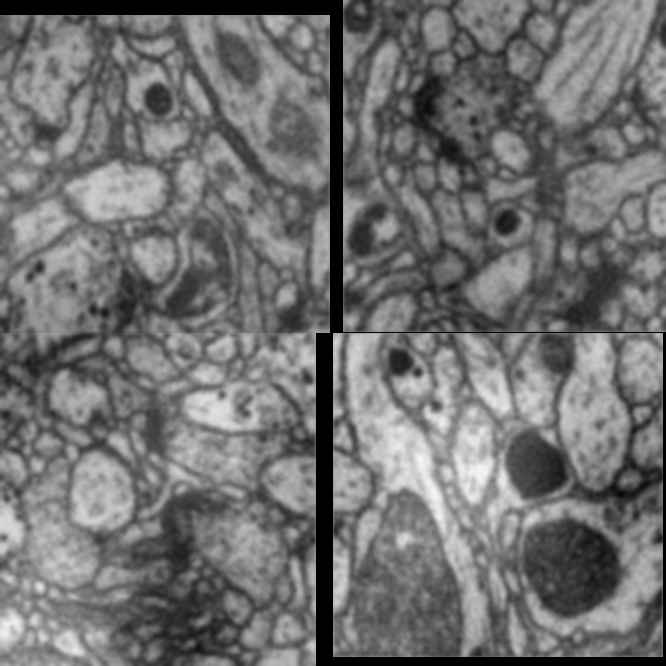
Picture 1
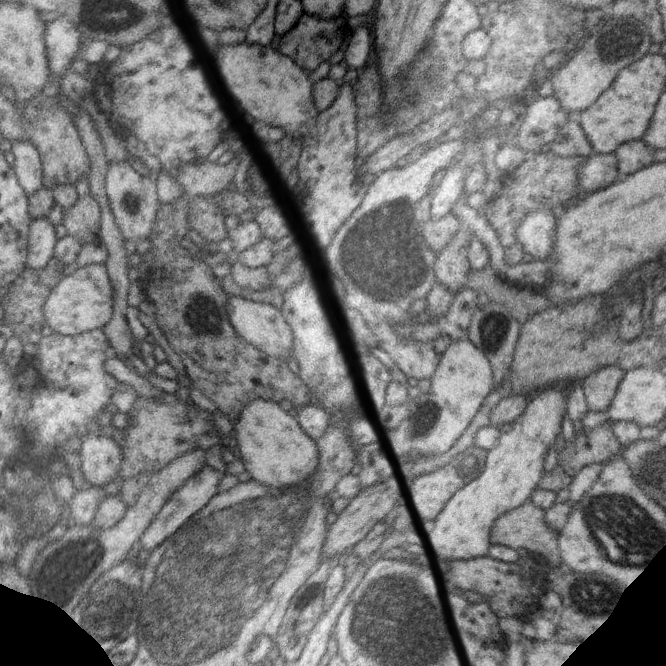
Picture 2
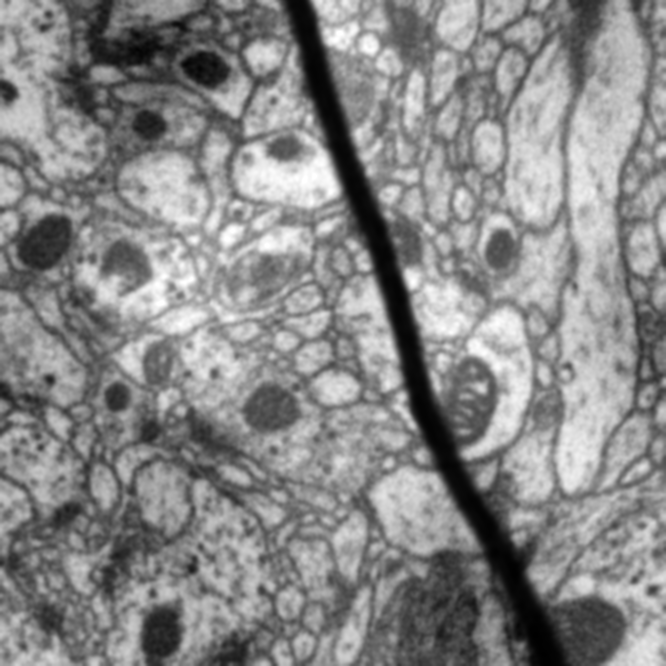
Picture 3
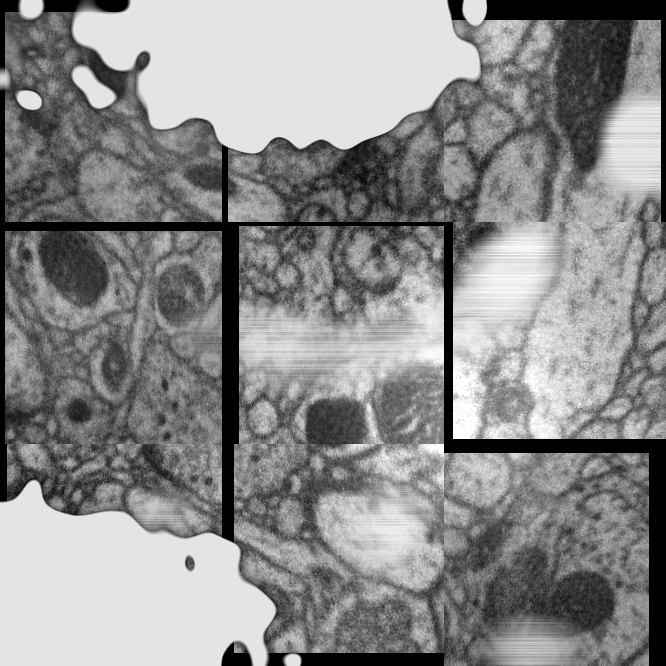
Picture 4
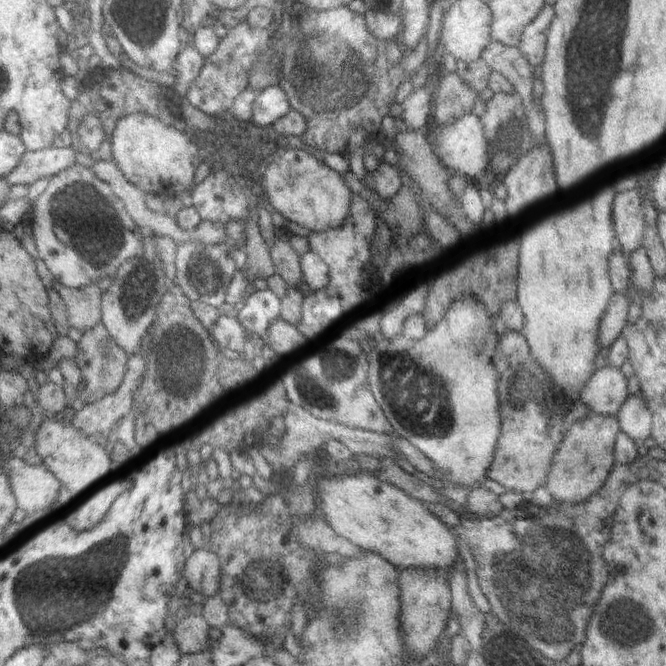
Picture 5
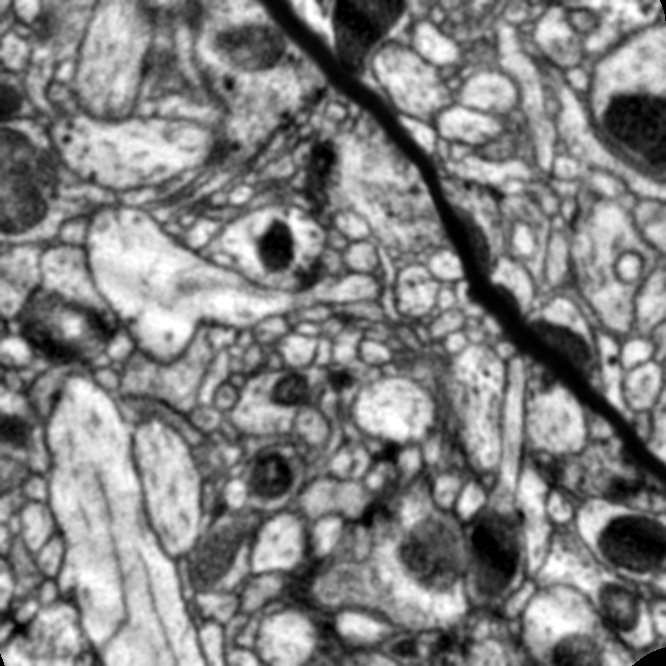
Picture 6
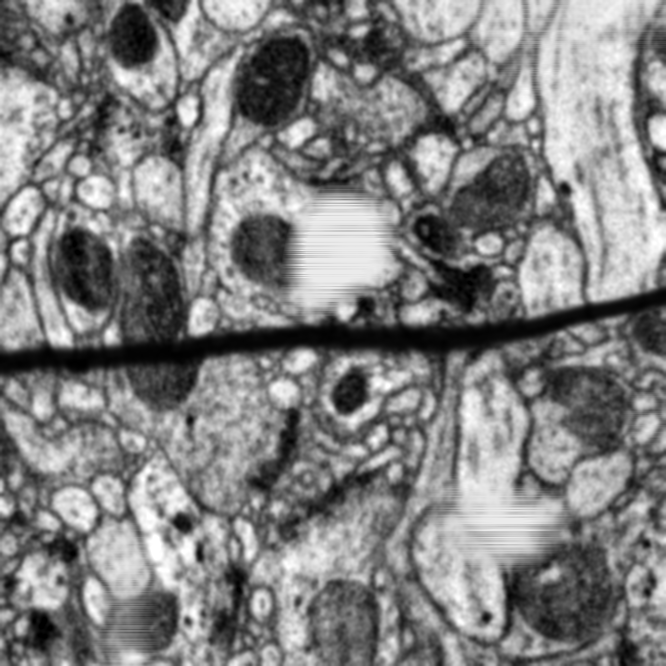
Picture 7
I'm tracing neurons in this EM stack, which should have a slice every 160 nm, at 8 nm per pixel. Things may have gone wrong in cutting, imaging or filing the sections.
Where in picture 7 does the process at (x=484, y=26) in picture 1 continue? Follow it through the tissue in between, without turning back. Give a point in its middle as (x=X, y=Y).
(x=500, y=29)

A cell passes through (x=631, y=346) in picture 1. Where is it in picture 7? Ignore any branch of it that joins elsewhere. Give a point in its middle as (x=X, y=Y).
(x=594, y=484)

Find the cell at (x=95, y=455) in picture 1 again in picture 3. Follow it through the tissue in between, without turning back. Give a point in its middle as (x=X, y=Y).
(x=161, y=489)

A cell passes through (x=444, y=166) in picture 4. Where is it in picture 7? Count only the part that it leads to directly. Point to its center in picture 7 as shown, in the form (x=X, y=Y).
(x=433, y=157)

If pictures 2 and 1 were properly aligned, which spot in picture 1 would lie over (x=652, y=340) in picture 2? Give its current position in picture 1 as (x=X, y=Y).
(x=643, y=164)

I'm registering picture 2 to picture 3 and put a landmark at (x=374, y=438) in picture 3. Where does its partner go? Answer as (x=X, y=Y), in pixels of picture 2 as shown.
(x=276, y=390)

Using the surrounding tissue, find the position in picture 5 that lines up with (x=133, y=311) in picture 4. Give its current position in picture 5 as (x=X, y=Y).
(x=153, y=277)

